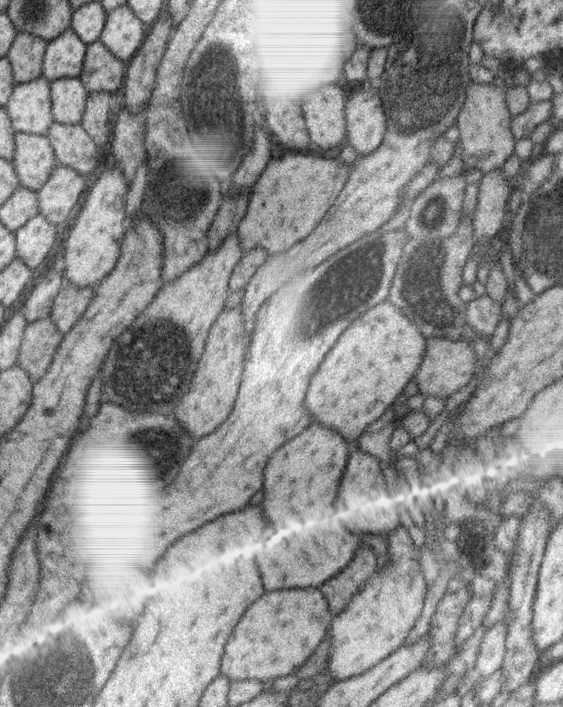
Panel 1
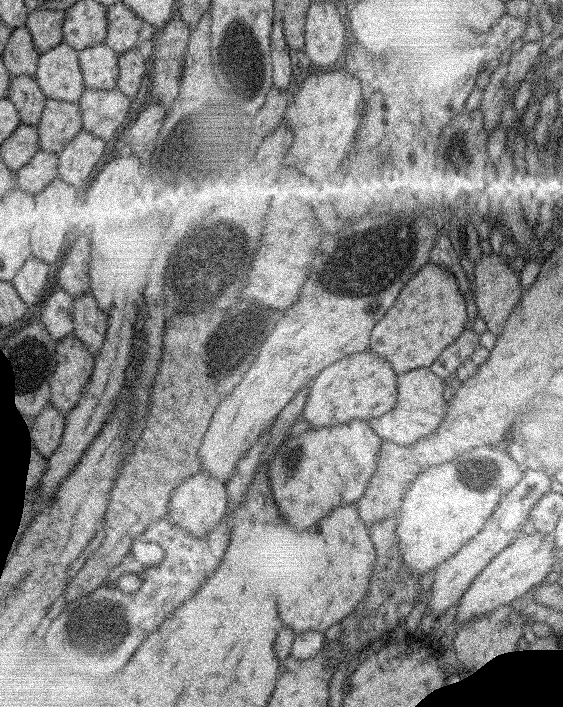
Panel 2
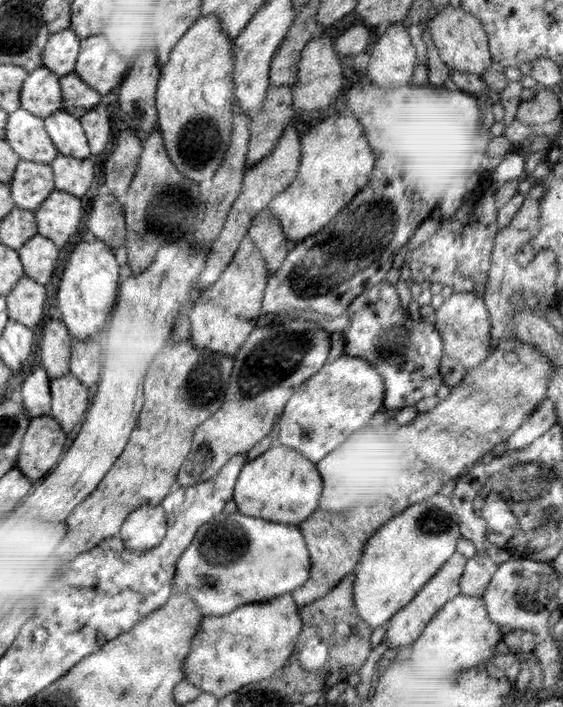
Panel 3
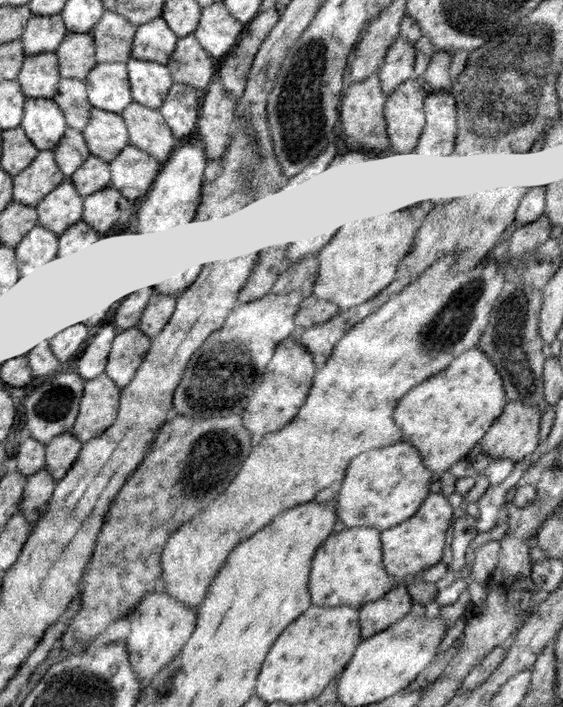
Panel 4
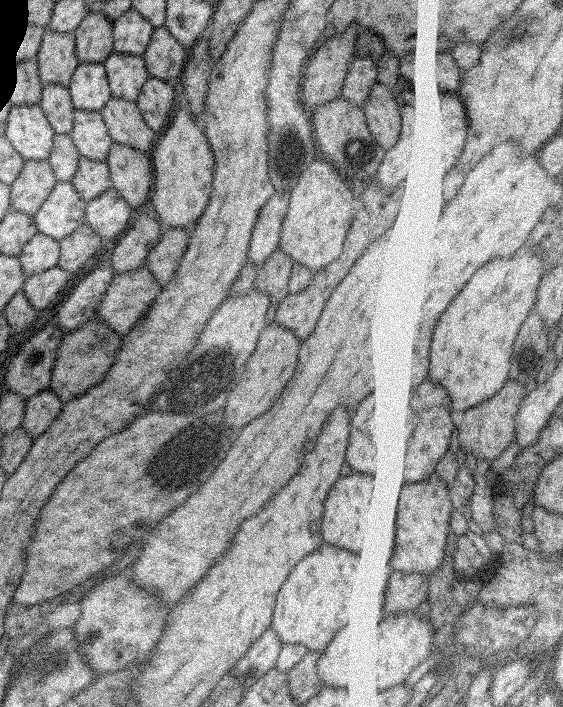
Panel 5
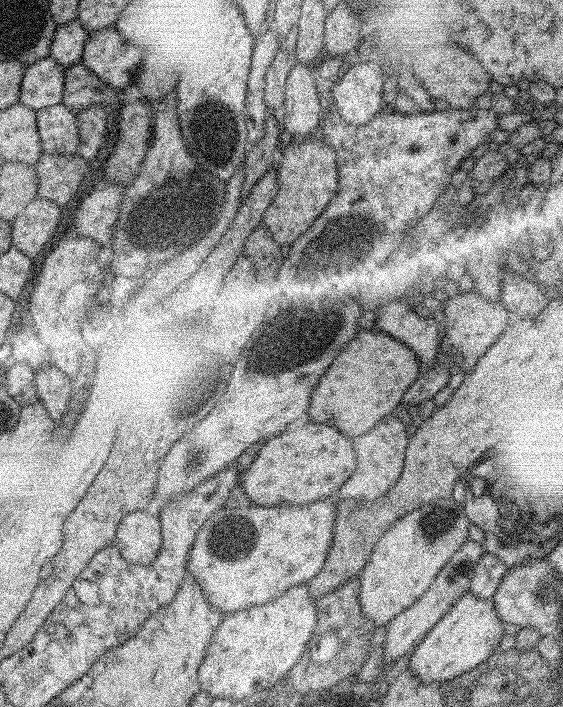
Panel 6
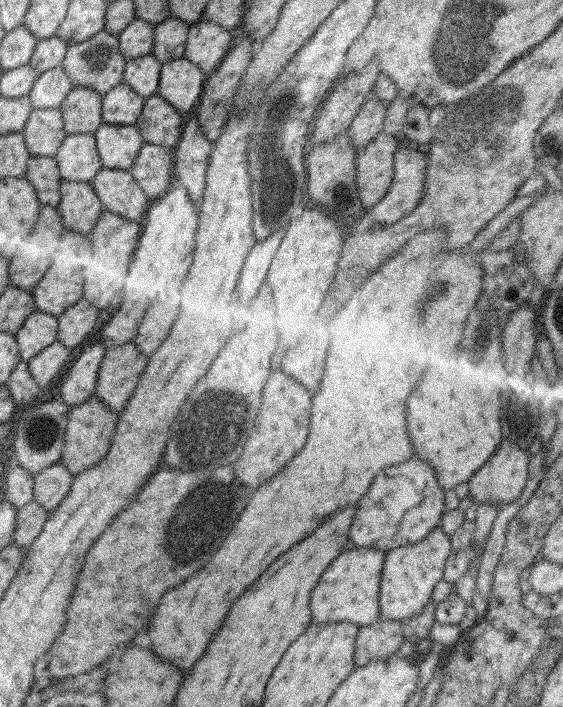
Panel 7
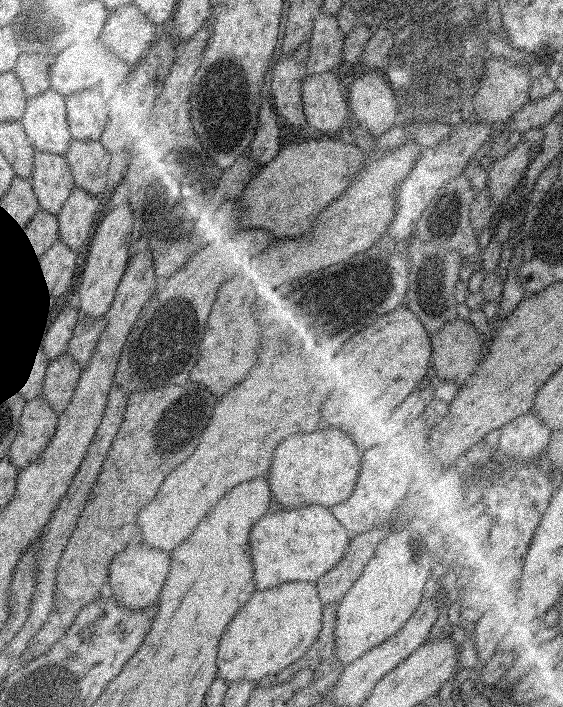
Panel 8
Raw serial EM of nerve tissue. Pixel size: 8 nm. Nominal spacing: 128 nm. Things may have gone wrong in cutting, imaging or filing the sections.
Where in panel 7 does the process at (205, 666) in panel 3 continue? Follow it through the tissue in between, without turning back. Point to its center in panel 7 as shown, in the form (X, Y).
(298, 689)

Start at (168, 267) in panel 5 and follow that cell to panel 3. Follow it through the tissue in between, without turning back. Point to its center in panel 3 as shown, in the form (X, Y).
(86, 362)

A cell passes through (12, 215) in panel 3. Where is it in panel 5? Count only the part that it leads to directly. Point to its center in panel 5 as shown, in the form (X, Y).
(93, 177)

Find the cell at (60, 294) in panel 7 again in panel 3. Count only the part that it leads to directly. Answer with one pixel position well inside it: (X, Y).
(1, 268)

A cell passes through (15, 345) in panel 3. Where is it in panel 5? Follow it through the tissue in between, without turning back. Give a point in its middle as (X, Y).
(43, 288)

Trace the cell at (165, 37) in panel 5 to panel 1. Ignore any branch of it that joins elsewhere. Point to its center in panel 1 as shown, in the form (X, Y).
(101, 70)

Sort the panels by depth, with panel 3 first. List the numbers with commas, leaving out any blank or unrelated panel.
3, 6, 2, 8, 1, 4, 7, 5

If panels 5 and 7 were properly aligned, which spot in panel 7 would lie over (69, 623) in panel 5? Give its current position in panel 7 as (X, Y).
(90, 701)

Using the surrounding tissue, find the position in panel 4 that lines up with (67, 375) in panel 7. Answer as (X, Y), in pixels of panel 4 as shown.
(89, 347)

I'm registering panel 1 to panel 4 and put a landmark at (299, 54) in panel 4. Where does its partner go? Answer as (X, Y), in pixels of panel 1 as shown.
(208, 52)

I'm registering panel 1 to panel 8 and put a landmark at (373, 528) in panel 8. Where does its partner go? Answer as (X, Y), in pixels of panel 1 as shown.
(369, 521)

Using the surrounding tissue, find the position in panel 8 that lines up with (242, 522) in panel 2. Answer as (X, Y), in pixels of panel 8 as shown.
(186, 582)

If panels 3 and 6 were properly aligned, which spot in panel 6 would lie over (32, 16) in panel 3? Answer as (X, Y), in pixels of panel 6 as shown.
(31, 11)

